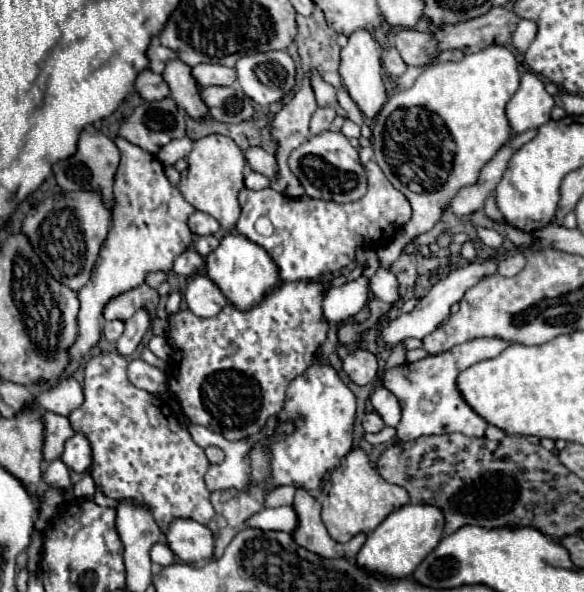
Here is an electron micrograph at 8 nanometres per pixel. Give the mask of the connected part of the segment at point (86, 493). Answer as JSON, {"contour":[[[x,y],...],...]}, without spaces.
{"contour":[[[86,473],[86,475],[82,477],[82,481],[78,481],[78,483],[74,485],[72,491],[76,493],[78,499],[82,499],[82,497],[92,497],[92,495],[94,495],[94,489],[96,489],[96,485],[94,485],[94,481],[92,481],[92,475]]]}

